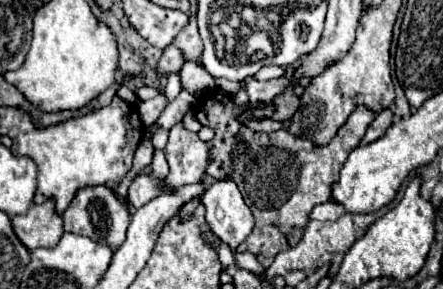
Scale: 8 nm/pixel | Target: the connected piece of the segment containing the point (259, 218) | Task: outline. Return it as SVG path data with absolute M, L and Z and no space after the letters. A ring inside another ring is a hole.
M220 89L202 95L194 107L194 113L202 125L212 127L216 131L216 137L208 143L214 161L206 169L206 173L214 179L230 177L238 185L240 193L244 195L248 207L256 217L252 235L238 245L236 253L244 251L252 253L262 263L264 269L270 267L276 253L294 247L302 239L310 211L316 205L330 201L332 197L330 185L338 179L338 173L344 161L348 159L350 151L358 147L368 125L376 117L374 111L366 109L364 105L358 105L328 145L316 145L314 141L296 137L286 129L274 133L254 133L242 127L236 121L236 103ZM238 141L246 141L248 145L246 155L234 155ZM272 145L280 147L282 151L272 151L270 149ZM278 231L282 231L288 241L278 241Z

